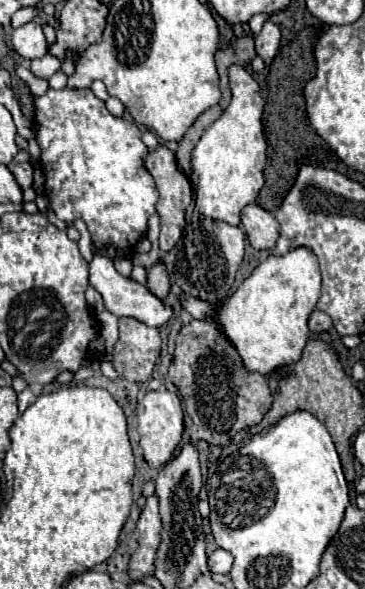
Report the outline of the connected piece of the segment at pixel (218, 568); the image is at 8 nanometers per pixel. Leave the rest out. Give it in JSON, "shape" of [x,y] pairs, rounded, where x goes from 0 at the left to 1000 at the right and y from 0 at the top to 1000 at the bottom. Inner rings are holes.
{"shape":[[[589,932],[573,942],[573,969],[578,973],[627,973],[638,959],[638,942],[616,932]]]}

